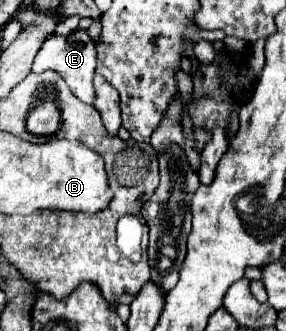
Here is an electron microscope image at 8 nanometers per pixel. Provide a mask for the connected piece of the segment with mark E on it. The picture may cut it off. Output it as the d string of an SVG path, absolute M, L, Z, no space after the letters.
M71 32L67 38L51 36L47 42L43 42L41 50L37 52L33 60L33 72L43 72L43 70L57 72L81 102L91 104L95 98L95 90L91 88L91 78L95 74L95 54L97 54L95 42L87 36L87 32Z

